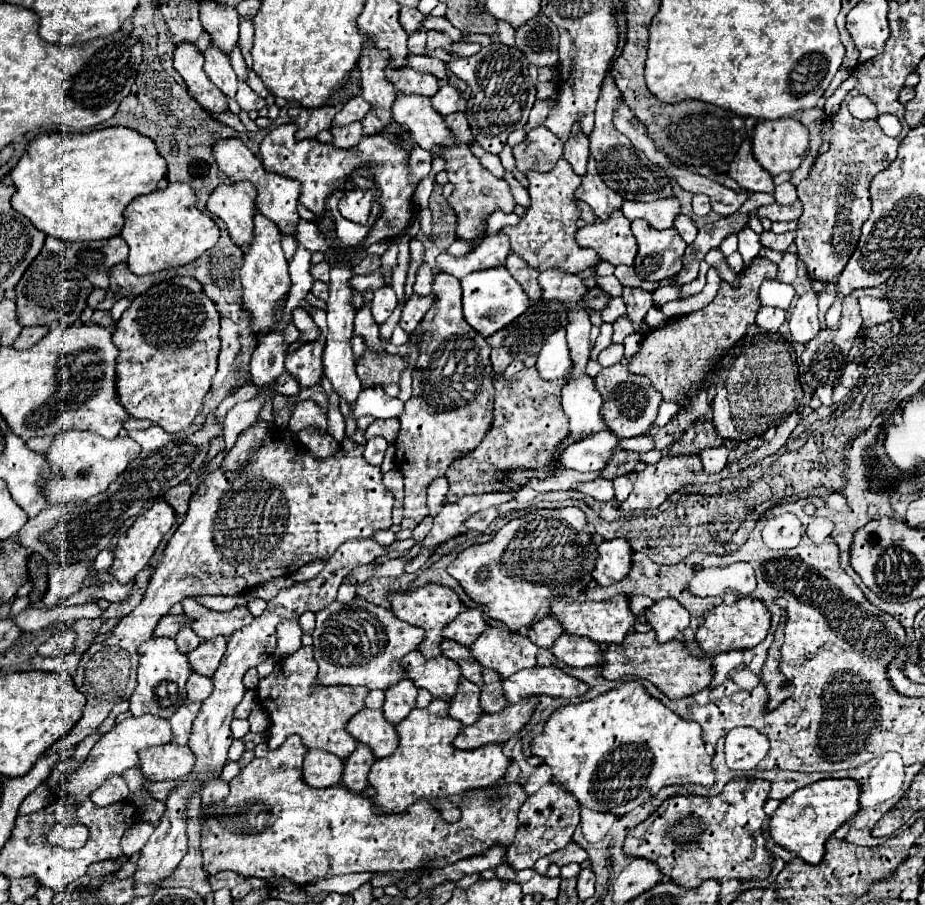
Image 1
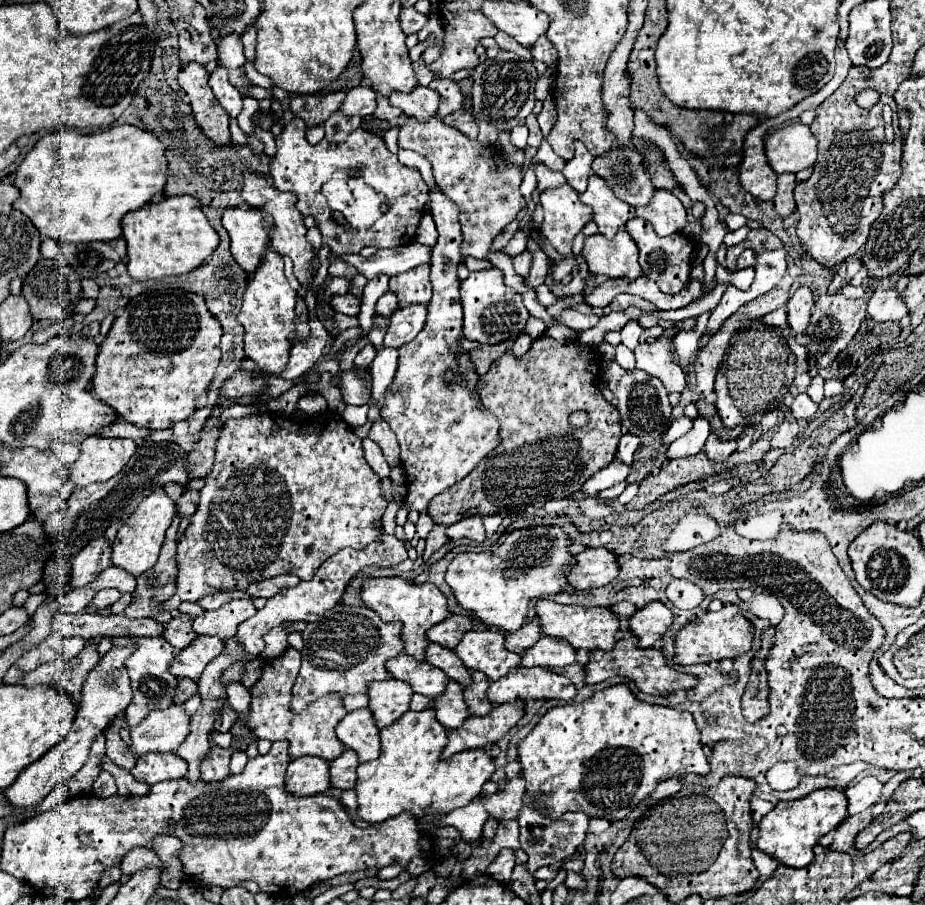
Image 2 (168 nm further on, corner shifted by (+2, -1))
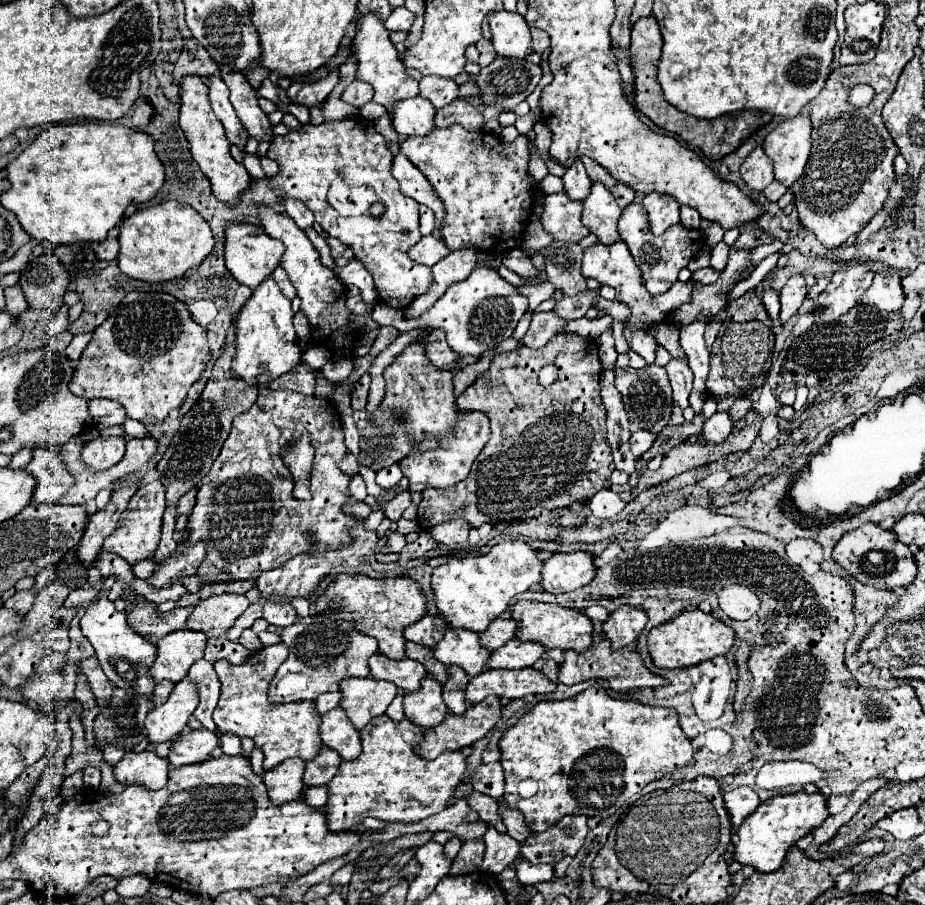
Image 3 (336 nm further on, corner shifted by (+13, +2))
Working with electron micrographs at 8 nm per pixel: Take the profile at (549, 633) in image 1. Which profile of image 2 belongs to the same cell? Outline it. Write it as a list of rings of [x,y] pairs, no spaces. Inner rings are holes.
[[[529,622],[529,624],[523,624],[517,632],[507,634],[507,636],[505,636],[505,646],[507,646],[509,650],[513,650],[513,652],[523,654],[525,650],[533,648],[535,642],[537,642],[541,636],[543,636],[541,624]]]

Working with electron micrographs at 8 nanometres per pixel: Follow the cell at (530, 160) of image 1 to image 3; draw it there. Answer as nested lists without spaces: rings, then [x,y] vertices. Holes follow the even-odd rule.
[[[548,175],[548,177],[542,181],[542,191],[544,191],[546,195],[550,195],[550,193],[560,193],[562,189],[564,189],[564,185],[562,185],[562,179],[560,179],[560,177]]]

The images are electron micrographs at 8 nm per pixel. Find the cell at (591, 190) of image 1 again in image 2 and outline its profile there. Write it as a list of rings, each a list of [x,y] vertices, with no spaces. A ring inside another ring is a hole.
[[[595,174],[589,176],[589,186],[579,194],[579,200],[593,208],[593,220],[605,238],[613,238],[613,234],[631,218],[631,206],[621,202],[607,182]]]

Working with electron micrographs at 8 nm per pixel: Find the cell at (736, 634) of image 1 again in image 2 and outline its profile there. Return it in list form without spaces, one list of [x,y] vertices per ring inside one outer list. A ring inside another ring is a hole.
[[[725,604],[719,612],[705,612],[691,620],[689,626],[681,628],[675,640],[675,662],[677,664],[699,664],[721,658],[737,658],[751,650],[753,624],[741,614],[737,604]]]

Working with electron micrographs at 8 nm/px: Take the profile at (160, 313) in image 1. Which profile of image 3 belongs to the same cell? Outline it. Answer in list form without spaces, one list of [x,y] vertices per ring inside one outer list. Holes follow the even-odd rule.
[[[132,291],[122,299],[116,311],[102,325],[96,327],[92,341],[78,359],[74,377],[70,381],[70,391],[86,399],[104,397],[118,401],[120,405],[124,405],[126,415],[130,419],[136,419],[144,425],[154,425],[166,419],[170,409],[182,405],[188,389],[192,387],[192,383],[196,383],[196,379],[204,369],[208,351],[210,349],[208,349],[206,329],[192,321],[184,303],[180,303],[176,297],[168,293]]]

